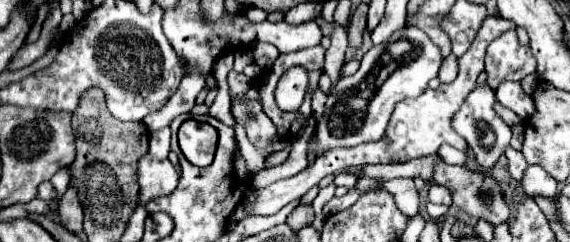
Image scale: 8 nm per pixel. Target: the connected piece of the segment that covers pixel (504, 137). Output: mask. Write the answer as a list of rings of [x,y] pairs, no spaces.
[[[486,83],[484,85],[476,85],[476,89],[462,103],[460,111],[452,117],[454,131],[468,141],[468,145],[472,147],[478,163],[484,167],[482,171],[490,171],[490,167],[500,159],[500,155],[504,155],[506,147],[510,145],[510,137],[512,137],[510,127],[496,115],[494,103],[496,103],[494,89],[490,89]]]

